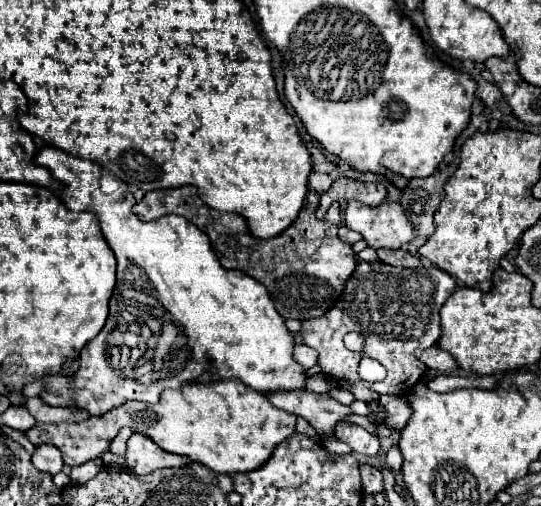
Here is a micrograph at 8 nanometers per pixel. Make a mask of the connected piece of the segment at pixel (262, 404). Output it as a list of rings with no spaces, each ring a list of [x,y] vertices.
[[[221,380],[215,384],[187,384],[177,390],[165,390],[157,404],[125,402],[117,410],[103,416],[91,416],[71,430],[51,426],[53,430],[59,430],[55,440],[51,438],[47,424],[35,424],[27,432],[27,438],[33,446],[47,442],[57,446],[65,464],[79,466],[107,452],[117,432],[123,426],[129,426],[131,430],[153,438],[165,452],[187,456],[217,474],[237,474],[261,468],[271,458],[273,450],[295,432],[295,422],[295,414],[275,408],[261,392],[251,390],[239,380]]]

